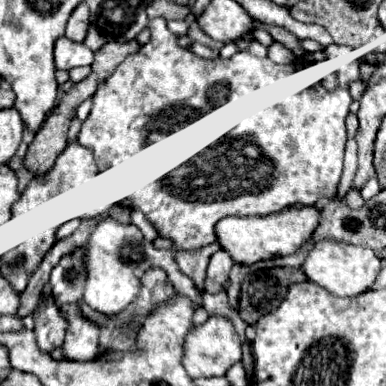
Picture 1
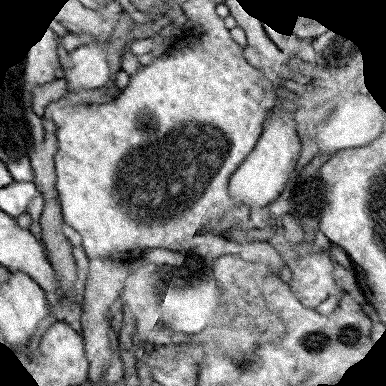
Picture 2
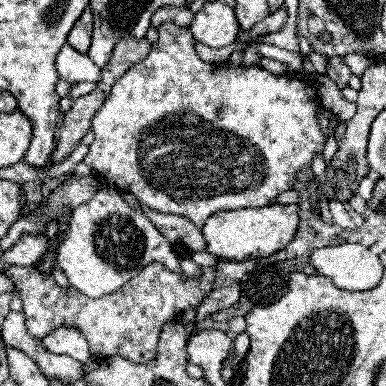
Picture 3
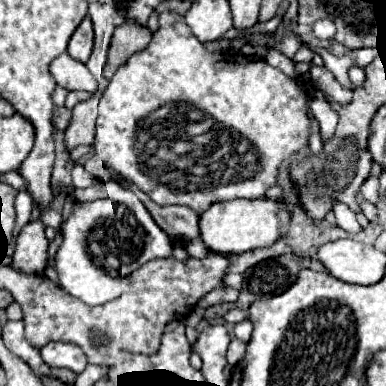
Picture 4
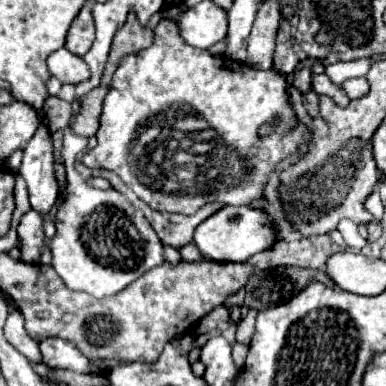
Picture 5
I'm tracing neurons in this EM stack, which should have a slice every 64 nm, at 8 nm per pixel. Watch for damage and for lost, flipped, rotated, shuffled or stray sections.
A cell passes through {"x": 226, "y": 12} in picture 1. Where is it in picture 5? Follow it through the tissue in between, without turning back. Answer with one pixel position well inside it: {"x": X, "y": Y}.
{"x": 201, "y": 26}

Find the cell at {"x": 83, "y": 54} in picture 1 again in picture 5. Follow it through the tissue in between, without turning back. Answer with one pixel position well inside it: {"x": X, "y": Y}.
{"x": 67, "y": 68}

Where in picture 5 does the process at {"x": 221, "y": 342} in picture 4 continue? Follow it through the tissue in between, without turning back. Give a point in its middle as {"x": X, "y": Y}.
{"x": 220, "y": 369}

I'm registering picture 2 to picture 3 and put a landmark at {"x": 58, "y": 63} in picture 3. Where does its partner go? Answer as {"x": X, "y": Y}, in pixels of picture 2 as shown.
{"x": 2, "y": 209}

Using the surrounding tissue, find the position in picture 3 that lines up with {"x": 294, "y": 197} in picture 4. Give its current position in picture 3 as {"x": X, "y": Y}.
{"x": 294, "y": 205}

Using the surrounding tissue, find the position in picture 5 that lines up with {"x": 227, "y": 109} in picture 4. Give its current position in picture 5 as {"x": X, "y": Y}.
{"x": 227, "y": 117}

